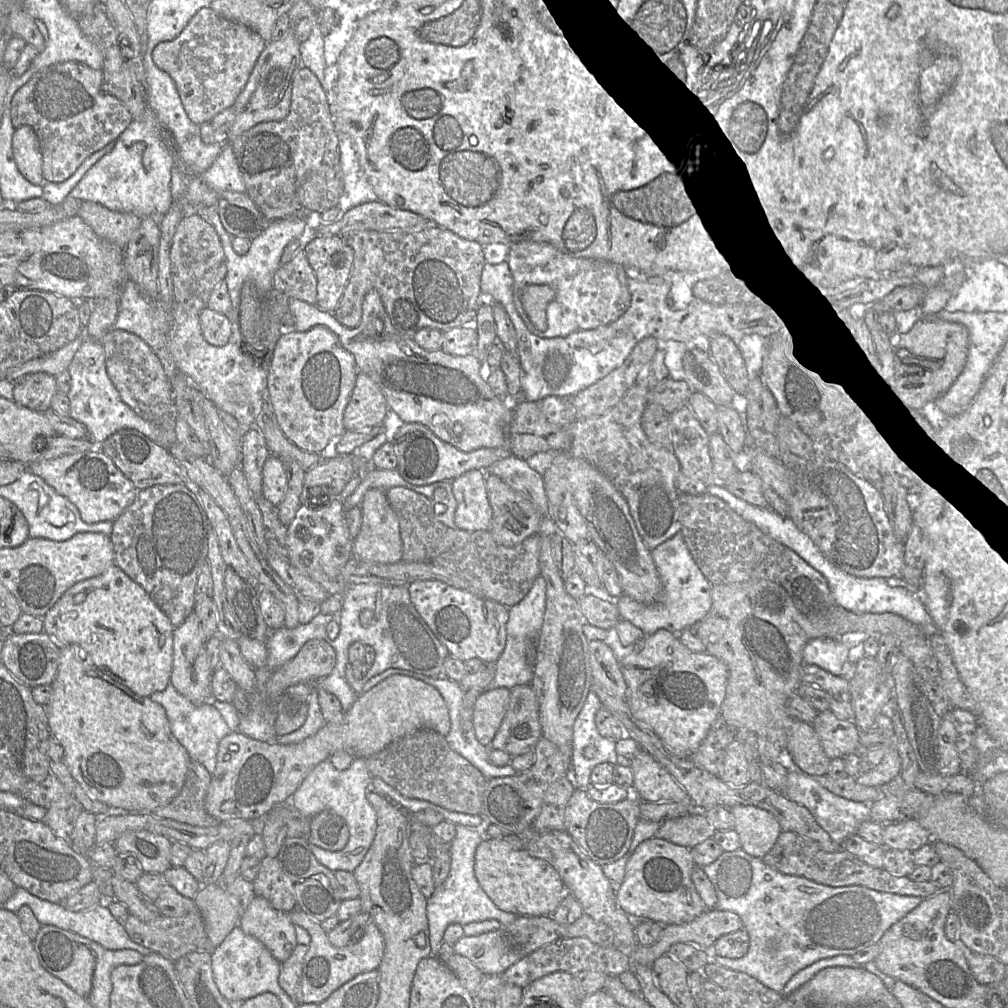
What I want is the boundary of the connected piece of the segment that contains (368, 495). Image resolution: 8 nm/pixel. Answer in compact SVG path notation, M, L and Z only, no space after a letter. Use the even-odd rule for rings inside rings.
M378 488L366 491L360 505L362 513L361 529L352 540L352 557L380 564L394 564L402 560L402 540L399 521L386 494Z

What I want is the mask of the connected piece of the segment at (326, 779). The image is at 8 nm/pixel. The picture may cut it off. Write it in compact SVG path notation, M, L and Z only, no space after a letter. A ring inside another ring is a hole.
M354 758L352 764L342 771L337 770L330 759L326 759L305 776L288 803L307 819L311 819L324 810L331 810L345 821L349 830L349 841L342 850L328 851L310 844L310 849L317 861L333 872L339 870L354 872L374 840L377 816L367 799L371 781L372 776L364 758Z

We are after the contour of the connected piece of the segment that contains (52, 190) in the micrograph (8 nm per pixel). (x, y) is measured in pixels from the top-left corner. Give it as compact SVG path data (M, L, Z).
M106 145L102 149L94 152L87 159L85 159L82 164L76 169L76 171L63 182L47 182L41 185L43 194L42 198L45 199L50 205L56 205L63 202L72 189L77 185L77 183L82 179L84 174L103 156L105 152L110 150L112 146Z

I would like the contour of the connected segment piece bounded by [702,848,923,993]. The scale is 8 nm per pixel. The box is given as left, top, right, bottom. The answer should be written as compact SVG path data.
M744 850L724 851L713 863L702 867L716 891L715 909L736 913L750 939L745 956L731 959L711 956L711 962L745 973L764 986L781 993L787 982L800 970L825 958L853 956L857 952L878 944L884 933L923 898L879 892L864 886L831 887L818 884L802 876L787 875L773 870L762 859L750 856Z

